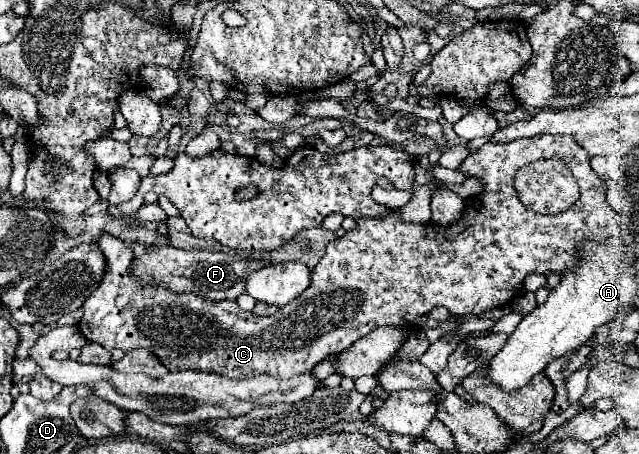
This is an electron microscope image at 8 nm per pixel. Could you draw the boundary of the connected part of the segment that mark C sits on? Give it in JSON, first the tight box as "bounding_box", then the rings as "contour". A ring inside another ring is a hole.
{"bounding_box":[77,134,613,378],"contour":[[[539,134],[533,138],[519,138],[505,144],[489,142],[483,144],[475,154],[469,154],[465,158],[465,162],[461,164],[461,172],[465,172],[467,176],[477,176],[485,182],[485,190],[477,196],[477,200],[481,202],[481,210],[465,208],[463,218],[447,228],[431,224],[405,224],[397,218],[393,210],[389,210],[389,214],[383,218],[359,218],[355,230],[345,232],[343,238],[337,238],[327,246],[325,256],[313,268],[311,286],[299,298],[279,308],[279,312],[273,316],[255,316],[253,312],[241,310],[237,302],[207,302],[197,294],[175,294],[167,288],[141,286],[135,278],[127,274],[127,268],[133,260],[131,246],[105,232],[97,240],[107,258],[105,276],[97,290],[85,300],[83,318],[77,326],[89,342],[97,342],[107,350],[119,348],[127,352],[133,348],[147,348],[171,372],[217,372],[229,378],[251,378],[267,372],[281,378],[291,378],[295,374],[311,370],[329,354],[347,350],[355,340],[367,336],[377,326],[399,326],[405,330],[415,330],[417,318],[421,314],[429,314],[435,306],[445,306],[451,314],[481,314],[491,308],[503,306],[523,290],[523,278],[527,274],[563,274],[567,268],[575,266],[575,252],[583,238],[605,240],[611,236],[613,210],[605,200],[605,184],[591,168],[589,154],[571,136]],[[541,158],[563,160],[571,168],[571,174],[581,188],[579,200],[565,212],[553,216],[543,216],[527,210],[519,202],[513,184],[519,168]]]}

